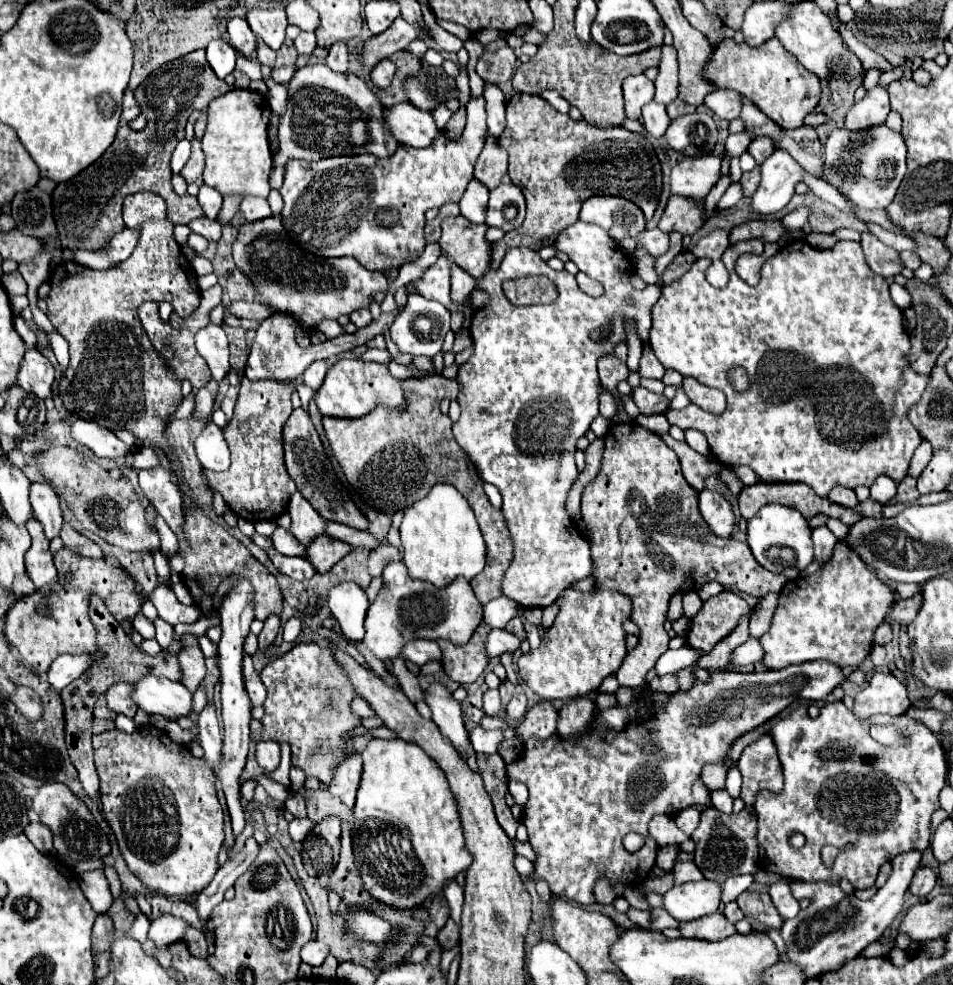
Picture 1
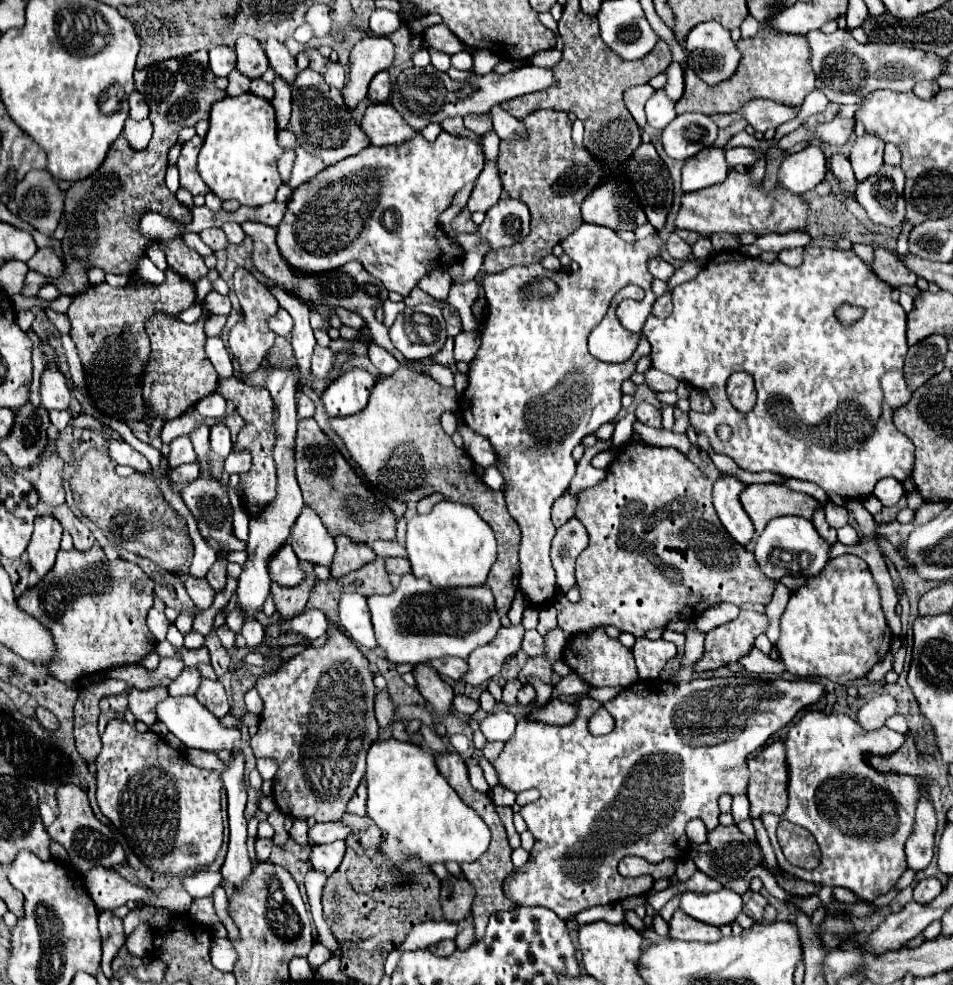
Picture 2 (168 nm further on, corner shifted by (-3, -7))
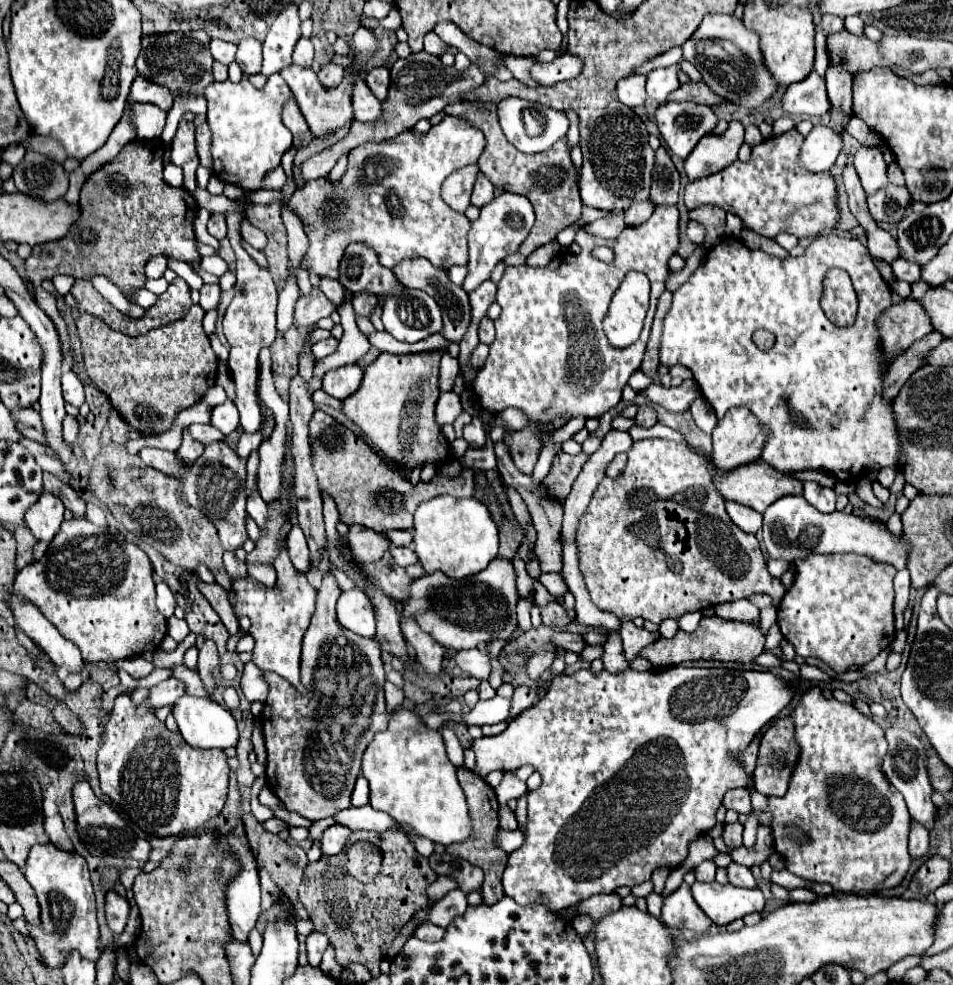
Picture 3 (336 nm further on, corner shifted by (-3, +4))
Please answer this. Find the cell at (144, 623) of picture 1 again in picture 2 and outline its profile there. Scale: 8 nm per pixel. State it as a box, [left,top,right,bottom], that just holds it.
[148,598,170,640]

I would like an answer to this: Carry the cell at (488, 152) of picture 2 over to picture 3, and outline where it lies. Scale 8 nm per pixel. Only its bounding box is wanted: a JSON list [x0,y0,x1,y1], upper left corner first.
[462,193,534,291]

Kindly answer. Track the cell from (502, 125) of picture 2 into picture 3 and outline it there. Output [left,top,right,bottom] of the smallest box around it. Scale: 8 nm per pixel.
[498,97,568,153]

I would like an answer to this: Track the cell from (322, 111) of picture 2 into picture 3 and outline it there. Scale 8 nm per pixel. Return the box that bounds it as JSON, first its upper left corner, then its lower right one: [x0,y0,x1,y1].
[292,39,314,67]

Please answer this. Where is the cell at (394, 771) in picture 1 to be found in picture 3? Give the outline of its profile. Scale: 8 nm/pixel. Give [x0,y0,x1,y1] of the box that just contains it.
[362,711,472,845]

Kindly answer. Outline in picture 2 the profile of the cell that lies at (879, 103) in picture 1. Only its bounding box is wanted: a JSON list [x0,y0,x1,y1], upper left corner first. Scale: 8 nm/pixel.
[850,134,884,182]

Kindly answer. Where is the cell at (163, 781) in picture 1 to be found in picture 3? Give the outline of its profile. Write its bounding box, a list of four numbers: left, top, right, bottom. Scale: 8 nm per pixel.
[98,693,228,837]

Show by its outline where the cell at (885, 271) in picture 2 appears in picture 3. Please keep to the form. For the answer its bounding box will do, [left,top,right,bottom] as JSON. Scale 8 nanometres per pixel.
[892,257,920,283]

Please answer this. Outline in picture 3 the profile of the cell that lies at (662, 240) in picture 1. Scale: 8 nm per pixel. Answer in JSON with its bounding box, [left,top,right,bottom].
[686,221,704,245]

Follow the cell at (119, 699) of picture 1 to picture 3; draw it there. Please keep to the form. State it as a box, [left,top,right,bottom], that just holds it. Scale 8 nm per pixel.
[148,677,184,709]

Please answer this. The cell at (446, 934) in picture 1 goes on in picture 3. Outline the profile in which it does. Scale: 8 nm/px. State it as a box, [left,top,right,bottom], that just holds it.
[416,923,444,941]

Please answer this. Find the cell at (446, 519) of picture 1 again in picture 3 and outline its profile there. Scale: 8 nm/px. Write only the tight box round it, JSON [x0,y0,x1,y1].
[412,495,498,579]

